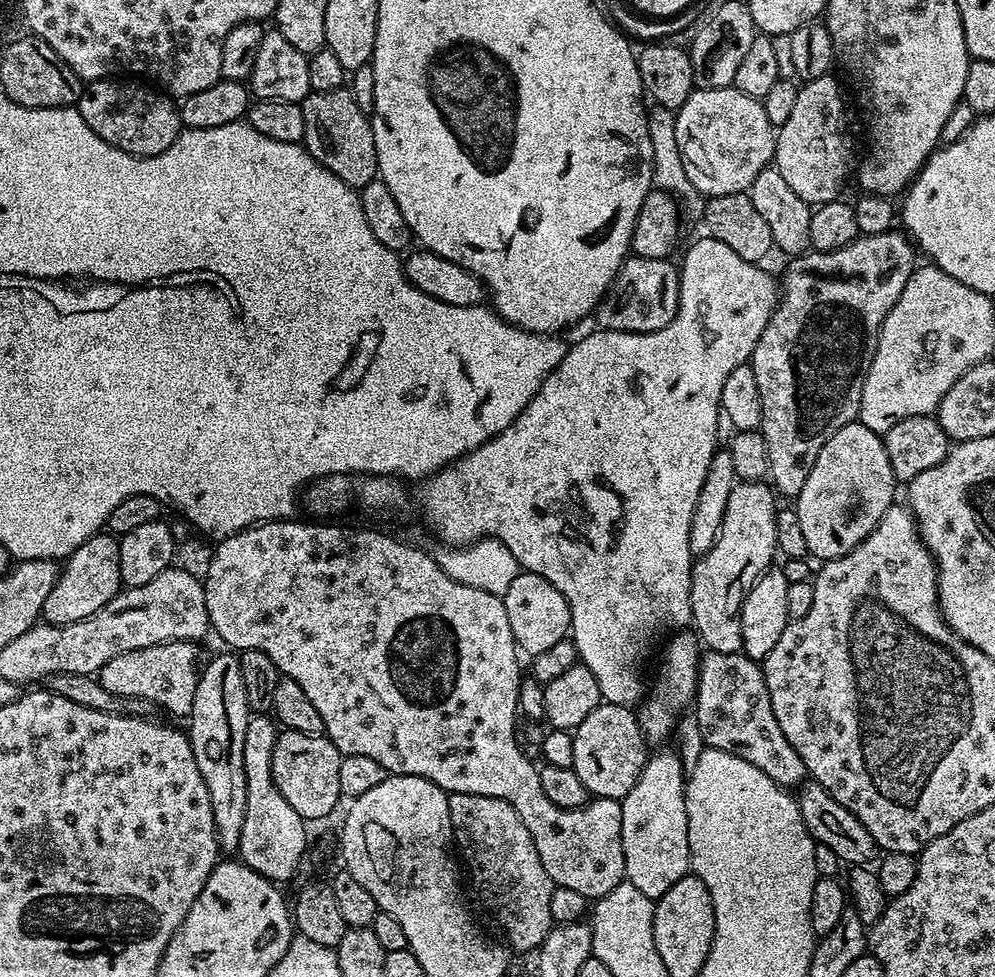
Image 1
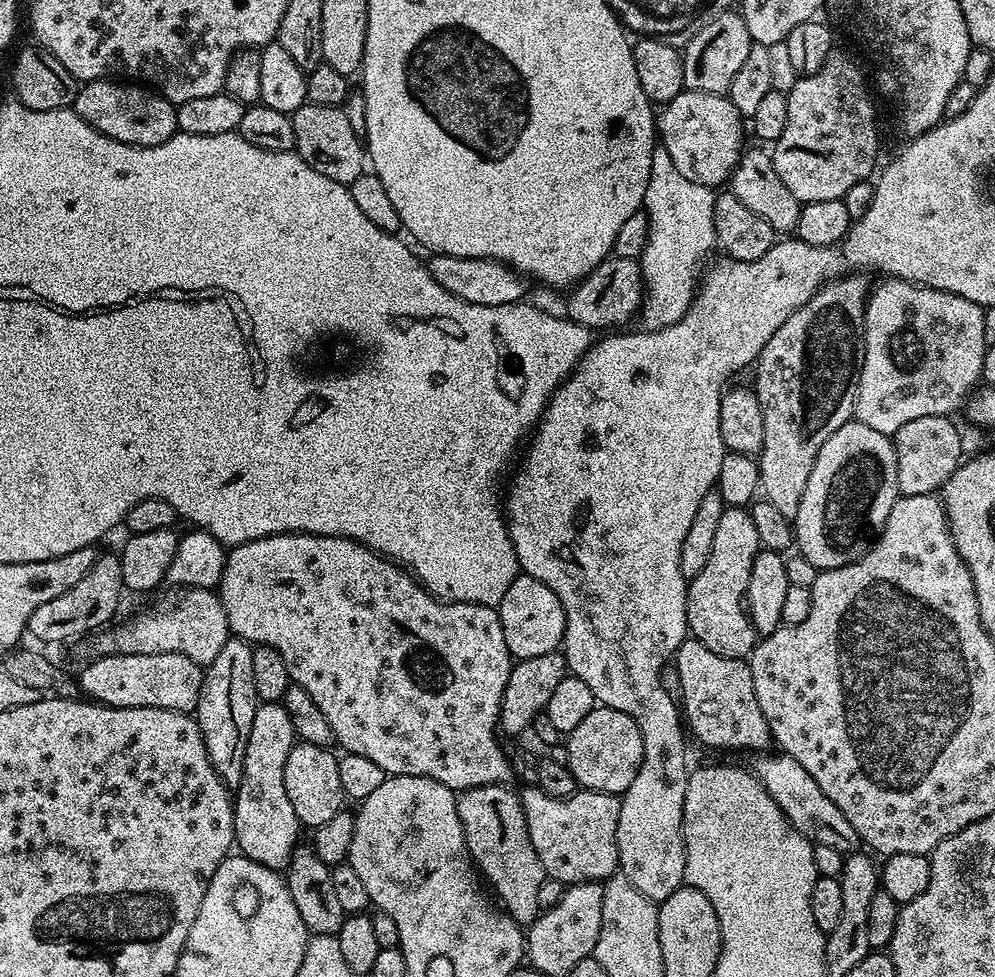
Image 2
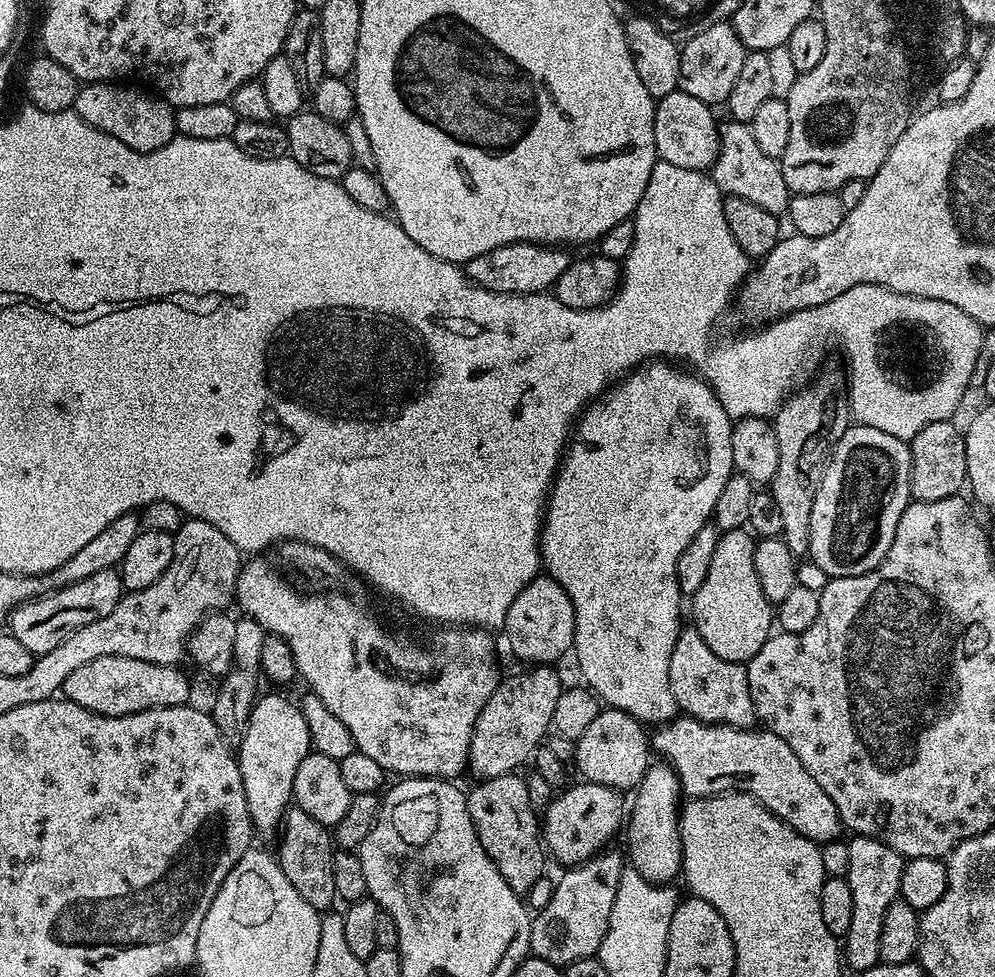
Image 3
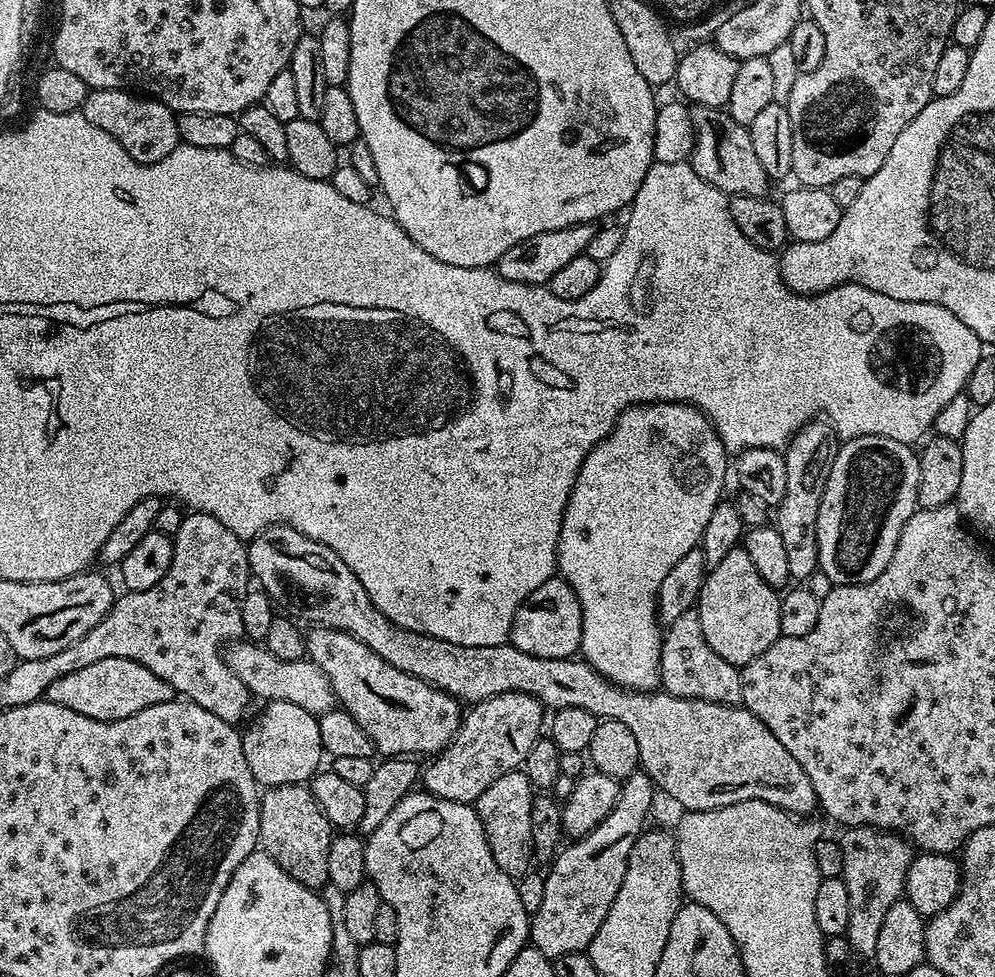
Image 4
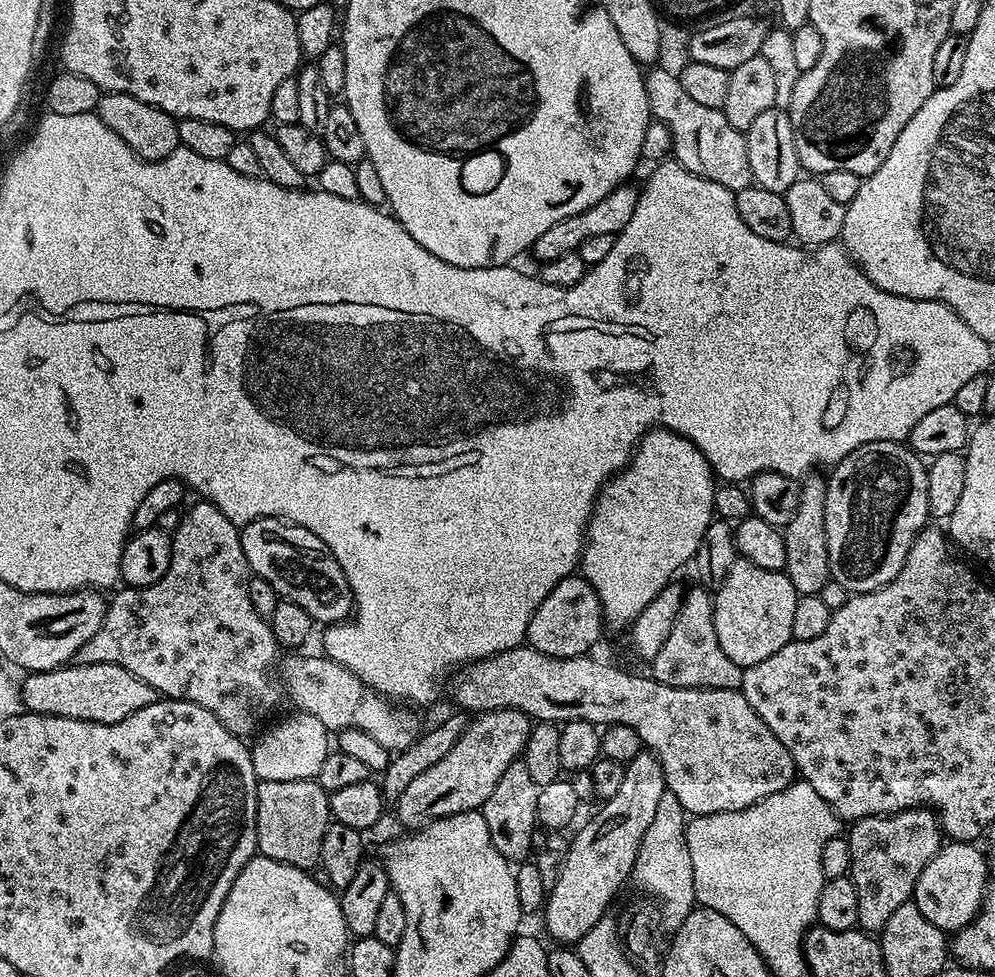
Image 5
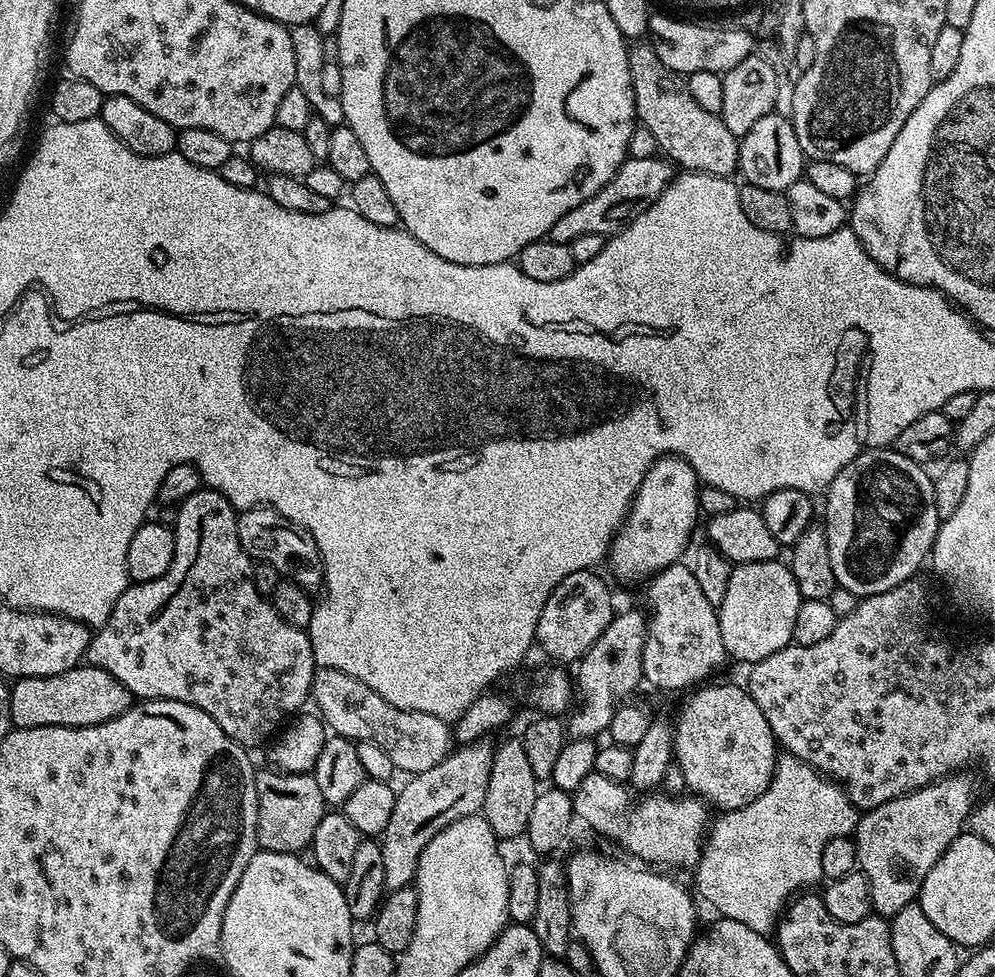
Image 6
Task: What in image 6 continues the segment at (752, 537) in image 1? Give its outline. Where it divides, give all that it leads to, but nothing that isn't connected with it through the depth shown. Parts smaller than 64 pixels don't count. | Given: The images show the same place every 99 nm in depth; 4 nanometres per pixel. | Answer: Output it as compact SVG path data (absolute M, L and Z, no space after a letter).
M774 559L735 565L730 574L730 586L726 586L726 598L722 598L718 606L722 642L729 657L733 661L741 660L744 666L757 664L762 658L770 658L770 654L778 654L778 650L792 643L794 617L798 615L798 606L802 597L798 590L798 582L794 582L791 567L787 563L780 563L779 559Z

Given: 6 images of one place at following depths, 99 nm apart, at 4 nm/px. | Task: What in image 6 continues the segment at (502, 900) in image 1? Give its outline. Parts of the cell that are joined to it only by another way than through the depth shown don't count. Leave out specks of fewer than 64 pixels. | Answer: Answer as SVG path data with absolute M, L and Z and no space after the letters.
M523 739L508 740L500 745L497 743L482 809L482 815L486 818L486 822L490 822L490 830L494 830L497 840L507 842L515 836L520 838L525 835L537 793L538 781L534 770L530 770L530 761L526 758Z

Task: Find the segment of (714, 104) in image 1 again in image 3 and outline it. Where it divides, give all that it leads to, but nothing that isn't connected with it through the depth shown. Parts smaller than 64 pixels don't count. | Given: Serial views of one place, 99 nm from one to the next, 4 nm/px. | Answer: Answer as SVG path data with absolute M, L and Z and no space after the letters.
M679 90L666 94L666 98L656 101L654 114L654 142L659 159L670 162L670 166L682 166L682 170L703 172L711 169L720 149L718 119L711 107L698 98Z

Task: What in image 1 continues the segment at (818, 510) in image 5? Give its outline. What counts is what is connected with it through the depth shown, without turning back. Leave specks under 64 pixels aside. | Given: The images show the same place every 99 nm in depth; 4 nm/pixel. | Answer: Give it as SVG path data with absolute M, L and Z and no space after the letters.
M893 230L873 236L859 235L833 252L809 251L795 257L785 270L776 309L770 322L766 322L766 330L762 330L750 361L762 398L758 431L766 442L768 476L771 487L781 497L797 496L818 459L818 450L842 426L859 417L862 386L876 353L880 327L898 302L910 274L916 271L916 256L917 245L903 231Z

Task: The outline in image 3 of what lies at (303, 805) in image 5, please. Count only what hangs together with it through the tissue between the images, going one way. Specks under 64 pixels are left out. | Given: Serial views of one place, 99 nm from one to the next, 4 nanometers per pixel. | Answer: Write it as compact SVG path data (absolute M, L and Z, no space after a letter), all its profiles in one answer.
M292 806L285 812L283 821L278 829L280 845L274 848L276 861L280 863L282 874L290 878L290 886L310 902L317 910L328 910L337 903L338 897L334 890L334 851L333 837L323 824L314 822L306 810Z

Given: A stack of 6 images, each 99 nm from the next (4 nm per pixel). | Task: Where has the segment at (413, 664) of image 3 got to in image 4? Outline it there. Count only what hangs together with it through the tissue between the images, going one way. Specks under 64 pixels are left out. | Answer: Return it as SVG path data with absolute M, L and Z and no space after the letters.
M313 627L306 636L306 656L313 660L330 678L330 686L334 690L339 707L366 730L370 738L373 749L380 756L387 758L389 756L406 756L409 758L421 758L420 756L435 757L444 751L448 744L452 743L456 737L456 732L460 728L462 717L462 704L456 697L444 692L441 688L436 688L433 684L427 684L416 676L406 674L390 662L386 662L370 646L366 646L358 638L354 638L345 632L339 632L337 628Z

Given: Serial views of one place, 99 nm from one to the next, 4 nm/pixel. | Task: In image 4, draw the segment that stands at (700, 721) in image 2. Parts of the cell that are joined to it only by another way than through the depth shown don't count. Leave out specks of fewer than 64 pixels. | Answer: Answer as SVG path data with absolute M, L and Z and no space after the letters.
M694 610L682 614L682 618L674 618L674 622L667 625L666 631L663 633L660 641L660 683L663 691L678 698L735 705L739 705L742 701L740 668L726 662L726 658L722 658L718 654L714 654L714 650L710 650L710 642L706 642L706 638L702 634L700 619Z

